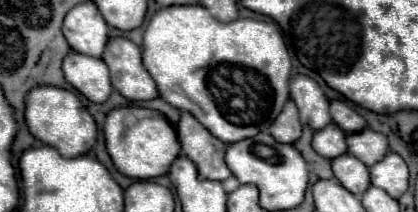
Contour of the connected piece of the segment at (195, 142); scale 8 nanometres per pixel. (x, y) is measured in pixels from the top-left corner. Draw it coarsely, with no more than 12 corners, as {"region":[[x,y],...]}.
{"region":[[182,113],[178,141],[200,177],[232,177],[226,143],[194,115]]}

